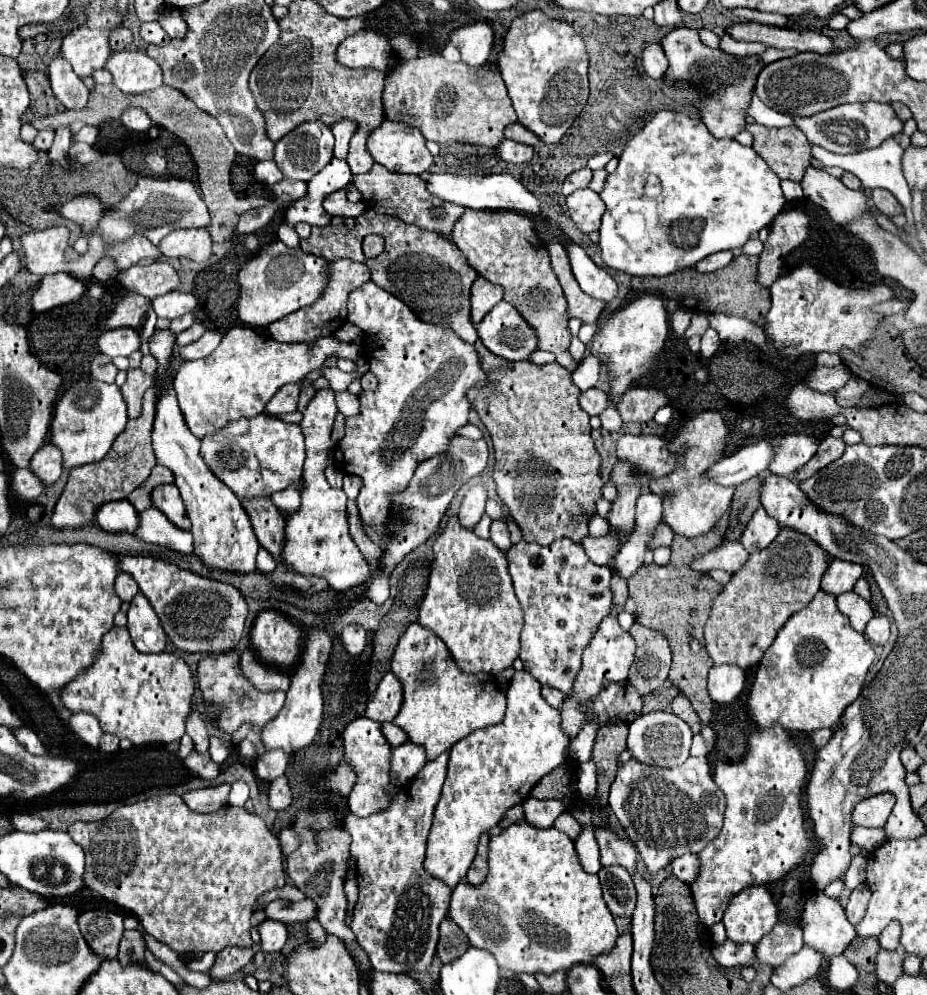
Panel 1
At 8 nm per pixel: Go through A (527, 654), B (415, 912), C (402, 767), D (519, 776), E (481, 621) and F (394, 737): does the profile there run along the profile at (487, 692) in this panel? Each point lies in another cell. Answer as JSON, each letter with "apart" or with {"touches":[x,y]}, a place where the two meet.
{"A":"apart","B":{"touches":[438,755]},"C":{"touches":[422,746]},"D":{"touches":[484,728]},"E":{"touches":[450,653]},"F":{"touches":[401,729]}}

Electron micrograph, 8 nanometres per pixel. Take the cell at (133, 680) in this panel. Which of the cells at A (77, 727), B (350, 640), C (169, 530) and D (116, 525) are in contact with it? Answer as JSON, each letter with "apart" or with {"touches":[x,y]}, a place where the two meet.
{"A":{"touches":[94,716]},"B":"apart","C":"apart","D":"apart"}

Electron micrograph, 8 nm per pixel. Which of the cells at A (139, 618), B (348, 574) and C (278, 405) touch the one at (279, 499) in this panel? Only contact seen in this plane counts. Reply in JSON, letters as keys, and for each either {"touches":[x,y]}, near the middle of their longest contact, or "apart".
{"A":"apart","B":{"touches":[300,505]},"C":"apart"}

